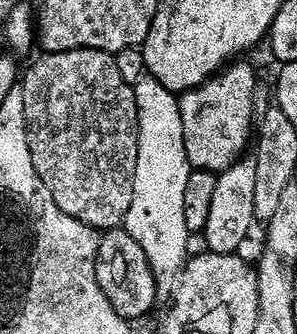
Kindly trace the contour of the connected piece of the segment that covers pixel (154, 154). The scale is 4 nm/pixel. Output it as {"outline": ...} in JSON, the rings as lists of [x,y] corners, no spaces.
{"outline":[[[144,76],[134,85],[139,109],[139,151],[137,172],[133,184],[133,204],[125,229],[149,256],[159,298],[170,299],[179,285],[179,276],[189,261],[187,225],[185,224],[185,187],[192,174],[189,156],[185,152],[185,128],[181,124],[179,98],[165,84]]]}

